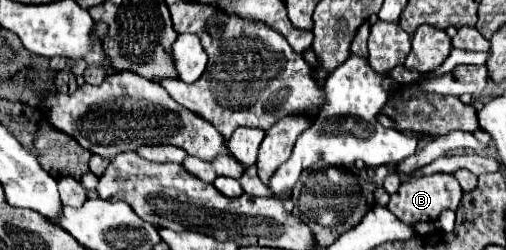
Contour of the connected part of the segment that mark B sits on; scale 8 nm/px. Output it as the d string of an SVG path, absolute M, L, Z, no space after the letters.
M436 173L436 175L430 175L430 177L410 179L410 181L402 183L400 189L394 195L390 195L390 201L388 201L386 207L406 225L416 225L420 221L434 223L444 209L456 211L460 201L462 201L462 195L464 195L464 191L462 191L462 187L460 187L460 183L456 181L454 175Z

